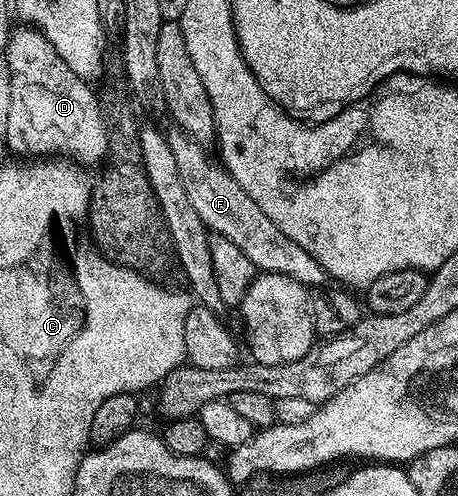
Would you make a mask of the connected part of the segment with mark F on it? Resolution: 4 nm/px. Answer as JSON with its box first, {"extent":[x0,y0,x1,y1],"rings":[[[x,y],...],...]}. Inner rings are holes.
{"extent":[166,130,330,288],"rings":[[[169,130],[166,137],[170,152],[174,152],[174,161],[178,164],[178,176],[182,176],[182,184],[186,187],[186,197],[209,232],[231,240],[250,259],[250,264],[256,266],[257,271],[290,276],[290,280],[306,288],[320,288],[327,283],[324,281],[329,281],[330,275],[320,262],[310,256],[306,248],[294,244],[286,232],[277,228],[274,220],[270,220],[270,216],[266,216],[266,212],[262,212],[262,208],[258,208],[258,204],[246,196],[242,184],[238,184],[238,180],[234,180],[234,176],[230,176],[219,161],[212,160],[201,143],[188,138],[181,130]]]}

